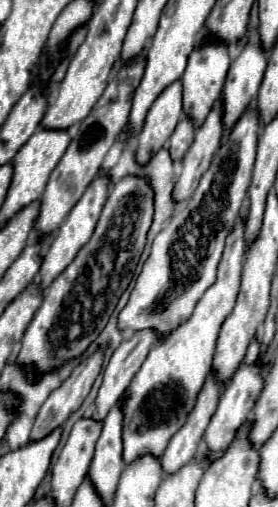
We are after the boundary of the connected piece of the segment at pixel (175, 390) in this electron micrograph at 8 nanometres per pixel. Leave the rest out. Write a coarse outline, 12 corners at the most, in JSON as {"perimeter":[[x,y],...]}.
{"perimeter":[[243,224],[191,318],[123,394],[123,462],[161,458],[239,294]]}

